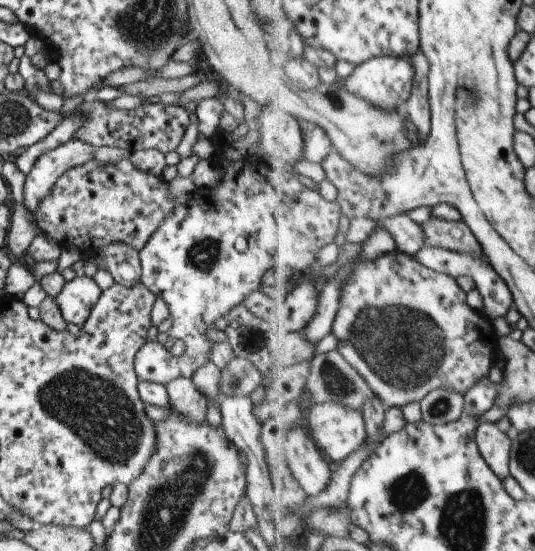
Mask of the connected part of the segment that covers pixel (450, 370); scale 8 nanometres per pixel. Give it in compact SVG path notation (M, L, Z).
M400 250L385 254L375 261L357 261L352 268L352 273L342 286L342 302L333 334L339 341L340 352L368 381L372 390L385 402L387 408L401 407L415 403L415 401L422 402L431 392L439 389L453 390L466 396L472 387L475 387L482 379L486 379L489 376L491 368L495 366L497 358L501 354L501 349L498 348L498 336L487 313L473 310L467 304L467 292L459 286L459 282L453 276L436 272L434 269L423 265L417 257L403 253Z

